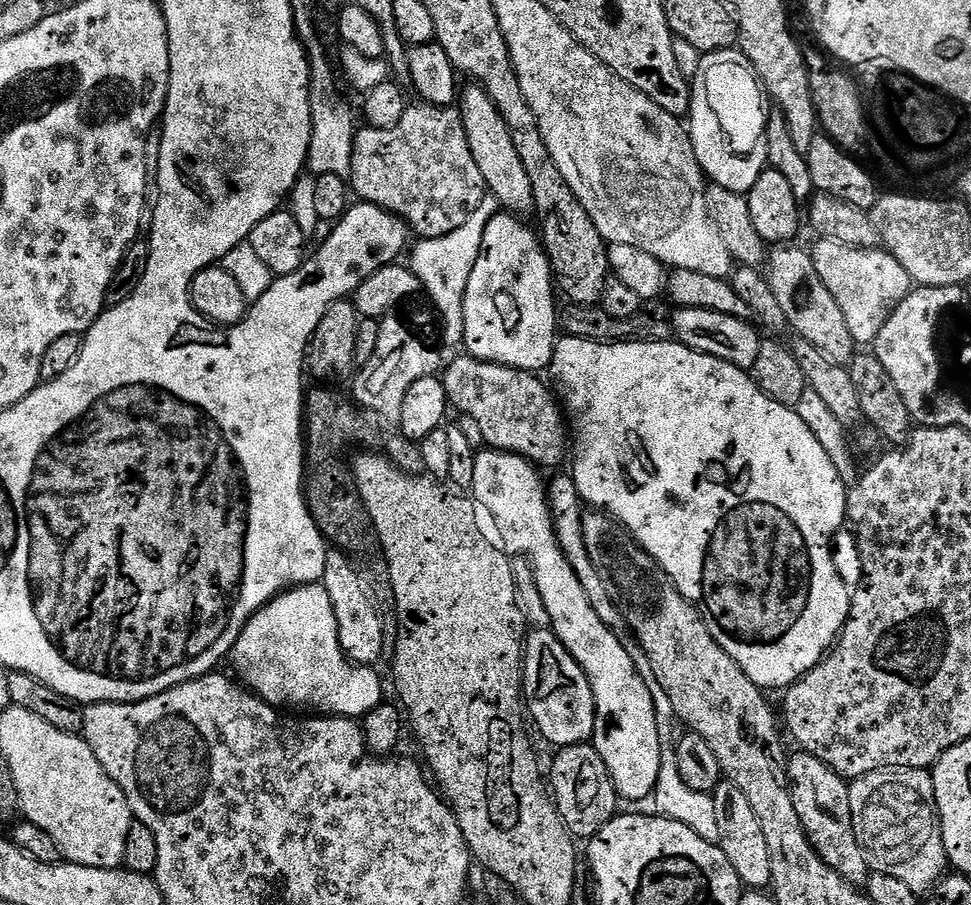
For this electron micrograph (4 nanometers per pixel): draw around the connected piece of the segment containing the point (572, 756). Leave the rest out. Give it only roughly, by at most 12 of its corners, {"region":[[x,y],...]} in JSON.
{"region":[[591,743],[560,748],[550,792],[573,837],[612,821],[618,797]]}

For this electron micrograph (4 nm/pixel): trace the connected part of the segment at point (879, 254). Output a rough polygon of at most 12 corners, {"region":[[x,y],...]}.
{"region":[[817,239],[810,251],[857,345],[912,291],[883,247]]}

